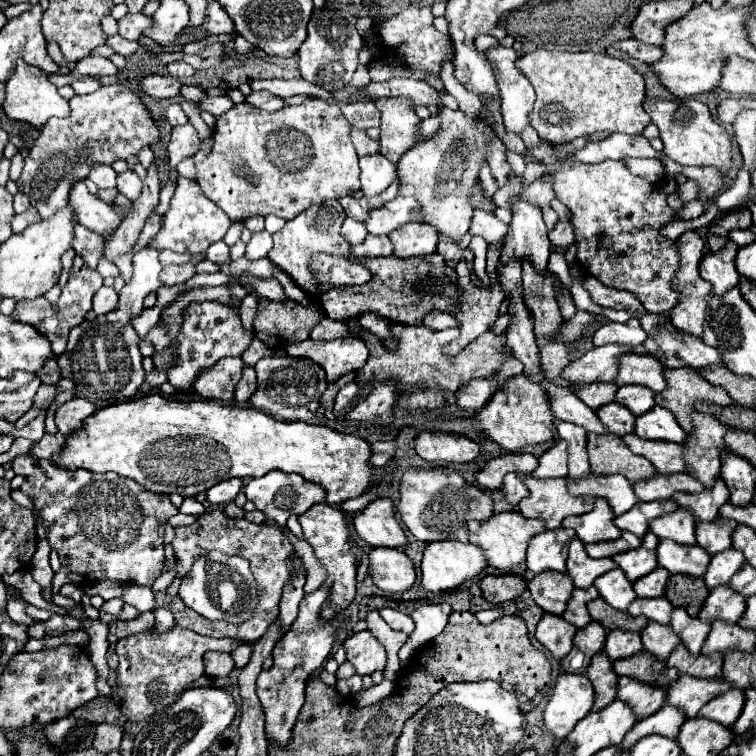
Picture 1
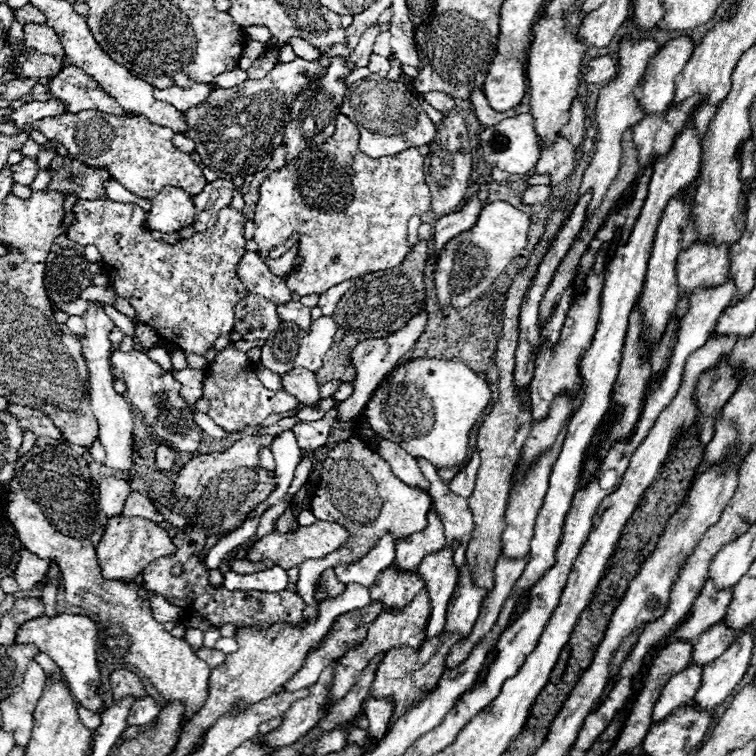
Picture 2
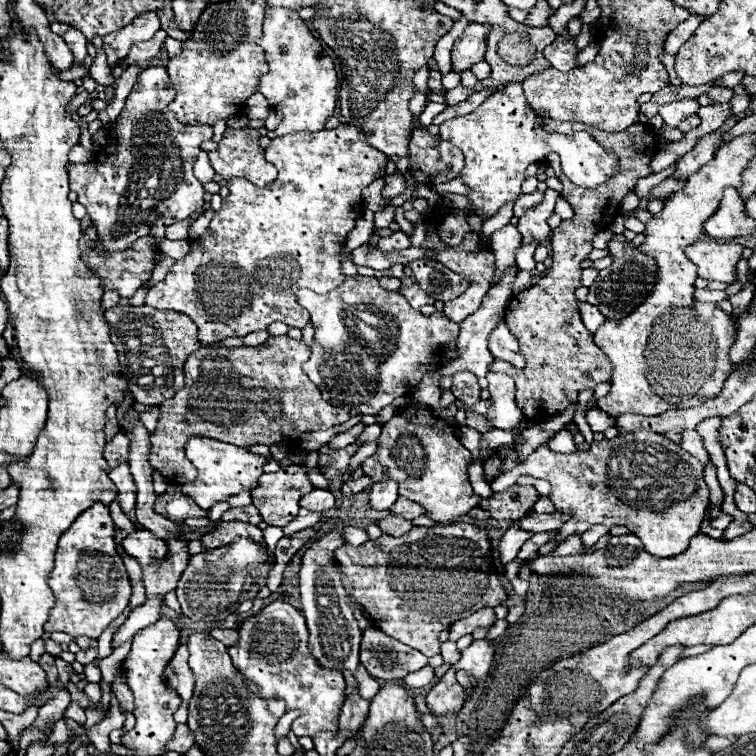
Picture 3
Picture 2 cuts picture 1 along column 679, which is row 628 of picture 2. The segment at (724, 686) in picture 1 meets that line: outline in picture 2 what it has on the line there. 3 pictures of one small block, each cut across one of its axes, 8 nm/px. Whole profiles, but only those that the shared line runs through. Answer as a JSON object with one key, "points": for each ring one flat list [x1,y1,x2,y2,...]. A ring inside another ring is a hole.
{"points":[[708,578,704,590,700,592,700,596,692,606,692,616,674,632,674,638,696,642,702,632,706,632,710,626,714,626,726,616,730,602,732,602,732,588,718,590,714,580]]}

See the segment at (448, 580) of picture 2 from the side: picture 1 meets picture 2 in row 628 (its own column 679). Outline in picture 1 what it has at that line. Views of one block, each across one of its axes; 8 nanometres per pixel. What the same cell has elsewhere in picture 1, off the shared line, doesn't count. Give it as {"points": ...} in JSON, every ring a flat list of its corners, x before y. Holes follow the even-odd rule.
{"points":[[654,406,644,416,636,418,634,432,640,438,650,438,650,440,668,440,682,444,686,438,686,432,676,424,672,412,664,410,662,406]]}

